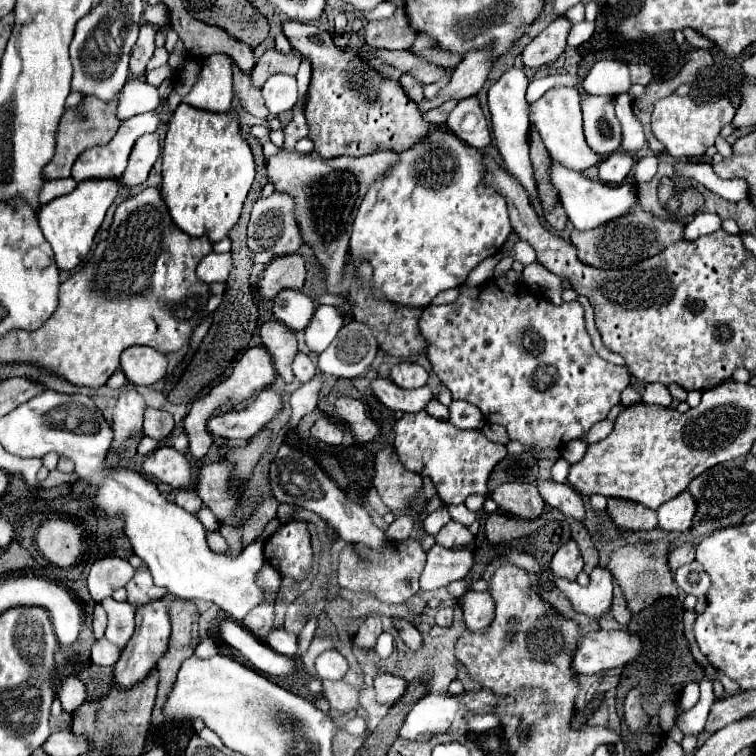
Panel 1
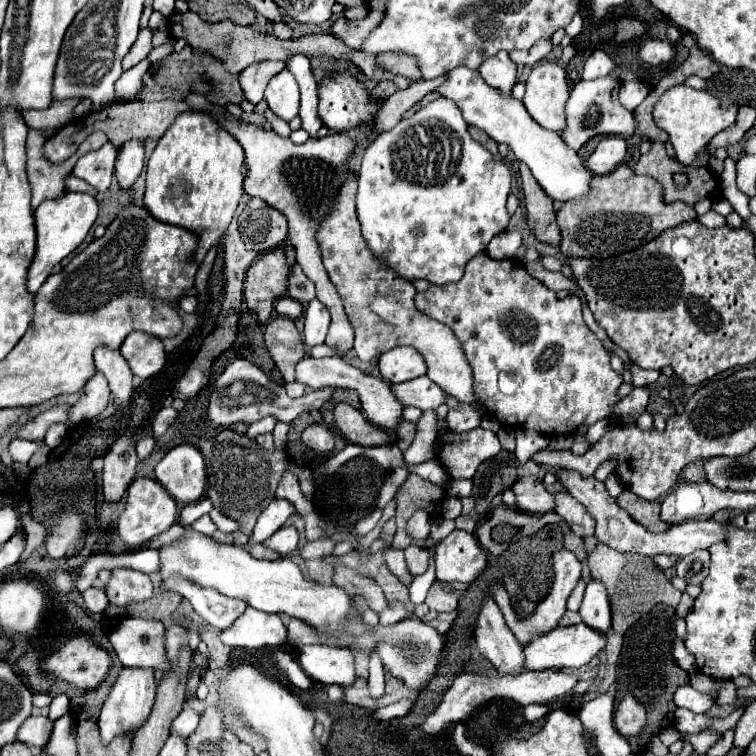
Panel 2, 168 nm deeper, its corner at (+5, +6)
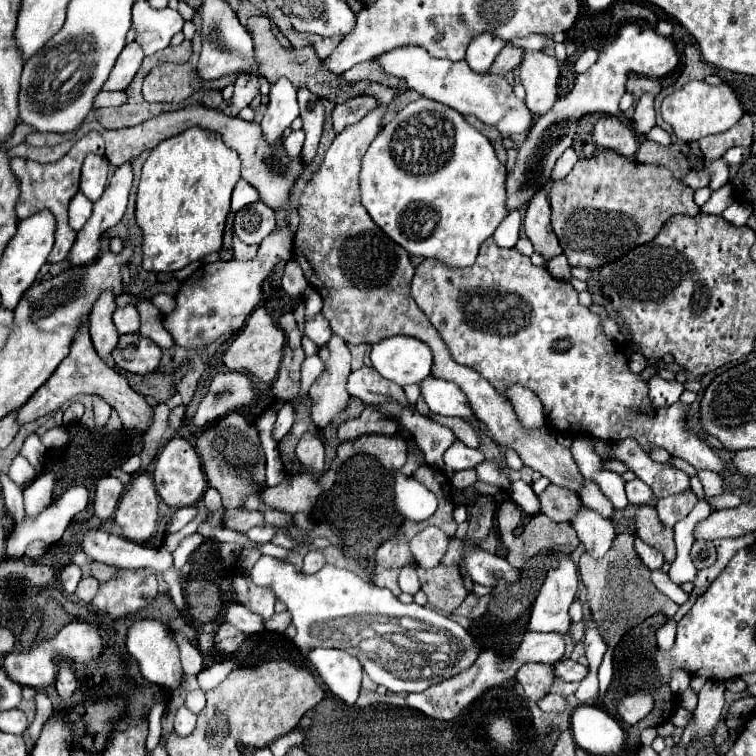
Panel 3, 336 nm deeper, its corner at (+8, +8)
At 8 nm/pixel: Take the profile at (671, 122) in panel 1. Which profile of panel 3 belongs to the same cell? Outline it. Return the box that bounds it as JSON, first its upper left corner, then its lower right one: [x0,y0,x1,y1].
[661,80,743,144]

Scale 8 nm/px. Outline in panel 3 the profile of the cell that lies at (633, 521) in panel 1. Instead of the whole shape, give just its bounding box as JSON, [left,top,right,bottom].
[635,504,675,562]

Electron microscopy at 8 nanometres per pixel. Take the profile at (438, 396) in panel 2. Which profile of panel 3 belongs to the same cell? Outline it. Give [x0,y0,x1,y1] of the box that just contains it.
[421,376,475,418]

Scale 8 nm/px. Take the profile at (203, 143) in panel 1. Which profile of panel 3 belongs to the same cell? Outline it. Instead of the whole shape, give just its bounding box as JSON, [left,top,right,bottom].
[135,126,241,272]

